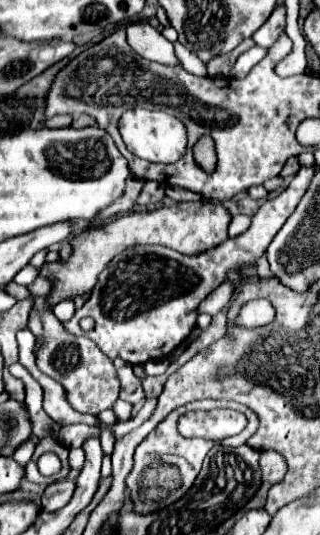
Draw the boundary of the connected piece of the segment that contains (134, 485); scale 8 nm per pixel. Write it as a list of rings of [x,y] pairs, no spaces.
[[[194,401],[194,403],[188,403],[184,407],[178,407],[174,413],[170,413],[156,429],[154,433],[150,433],[136,449],[136,455],[134,455],[134,469],[132,473],[128,475],[128,487],[130,491],[134,493],[134,499],[136,503],[140,503],[148,513],[148,511],[154,511],[154,509],[160,509],[160,507],[166,507],[170,503],[176,501],[176,497],[180,497],[180,493],[186,493],[186,489],[190,487],[190,481],[194,481],[194,475],[200,471],[202,467],[202,459],[204,455],[208,453],[208,449],[214,445],[212,441],[208,441],[200,438],[188,438],[182,437],[178,433],[178,415],[182,413],[190,413],[190,411],[204,409],[218,409],[218,407],[234,407],[238,411],[242,411],[246,417],[248,417],[248,427],[246,431],[242,433],[242,443],[256,433],[258,429],[258,417],[252,413],[252,409],[248,409],[246,405],[240,405],[234,401]]]

